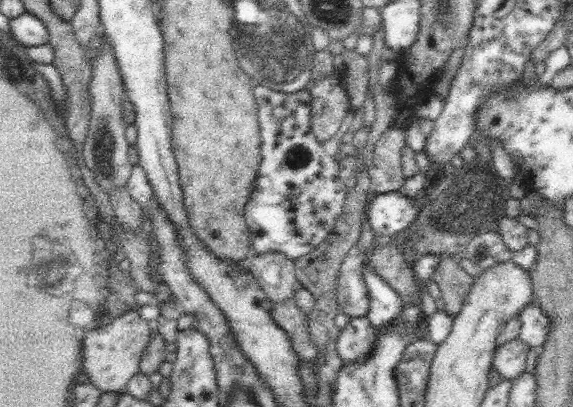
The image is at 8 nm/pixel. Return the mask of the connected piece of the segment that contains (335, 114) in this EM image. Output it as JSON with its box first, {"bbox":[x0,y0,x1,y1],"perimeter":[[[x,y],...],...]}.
{"bbox":[306,66,350,143],"perimeter":[[[344,66],[338,70],[333,67],[333,73],[323,75],[323,79],[310,82],[306,88],[312,96],[310,123],[315,137],[324,143],[339,132],[341,123],[348,118],[350,101],[345,86]]]}

